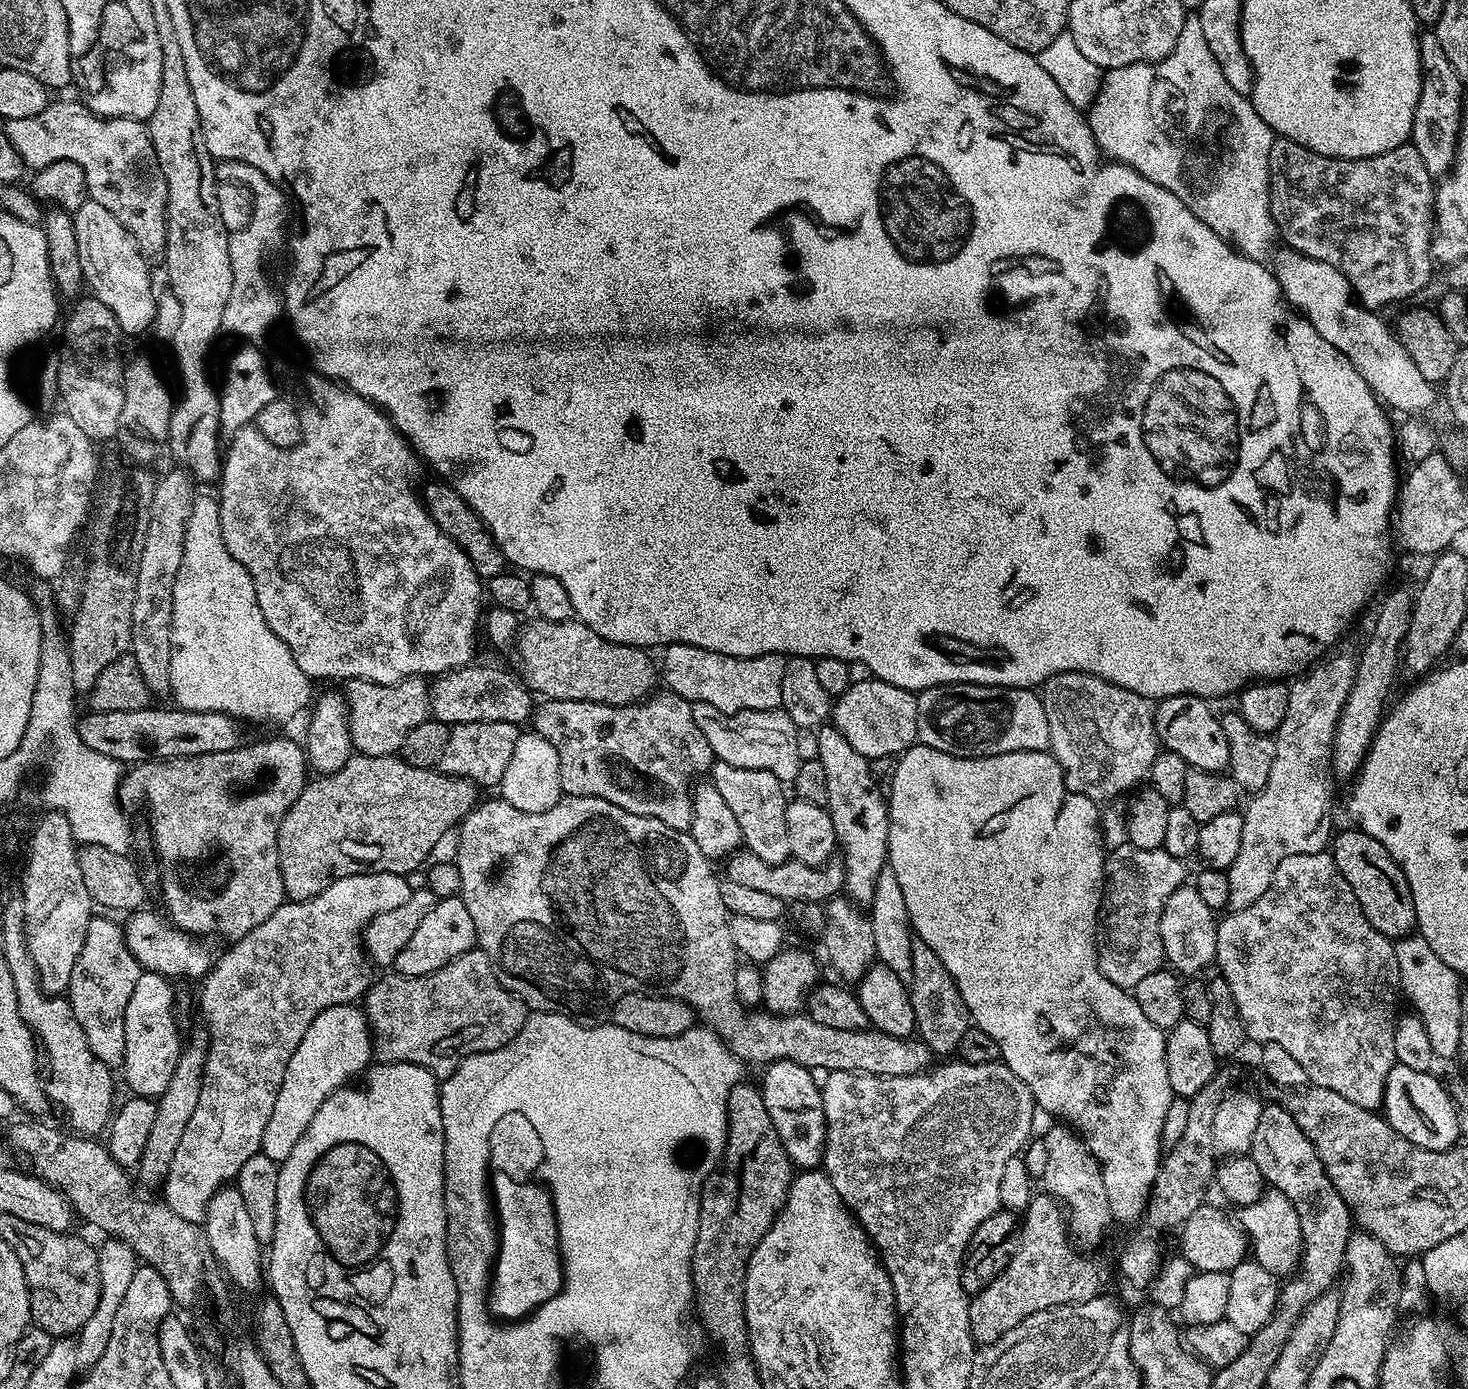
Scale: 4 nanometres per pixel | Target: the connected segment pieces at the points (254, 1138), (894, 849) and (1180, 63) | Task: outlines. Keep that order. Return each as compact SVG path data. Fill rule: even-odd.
M367 872L366 874L354 874L350 878L338 878L338 882L326 886L326 890L322 890L322 894L318 894L314 898L280 904L278 910L274 910L274 914L270 914L270 918L266 918L266 922L262 922L262 926L250 930L243 938L235 941L229 947L232 949L221 960L219 957L218 962L213 963L212 969L208 971L207 976L203 977L202 983L199 985L199 987L201 986L200 1012L204 1015L203 1023L208 1029L210 1038L202 1094L198 1094L198 1107L194 1109L194 1115L191 1116L190 1122L186 1126L186 1134L182 1134L182 1142L178 1142L178 1150L174 1150L168 1177L164 1179L162 1185L162 1191L164 1191L162 1199L170 1206L170 1210L174 1210L174 1214L178 1214L178 1218L186 1218L186 1222L203 1225L204 1219L208 1217L208 1203L212 1201L216 1191L225 1187L229 1182L235 1181L242 1166L246 1166L246 1161L260 1151L262 1134L266 1134L266 1122L270 1122L274 1101L278 1098L278 1090L282 1086L282 1078L286 1074L286 1062L290 1062L294 1050L298 1050L298 1042L302 1042L302 1034L306 1034L306 1030L310 1030L310 1022L314 1022L314 1018L318 1018L318 1014L322 1014L322 1010L330 1010L330 1006L359 1001L372 984L374 968L364 951L362 943L364 928L371 920L378 918L378 914L386 914L386 910L394 910L394 906L402 906L402 902L406 902L406 898L410 898L412 892L405 877L389 872Z
M917 742L911 748L899 754L898 759L895 761L895 767L892 769L890 775L891 782L892 789L887 789L886 792L886 799L888 801L887 867L894 870L894 875L897 876L898 882L902 886L902 895L906 897L906 910L910 914L910 922L912 923L912 931L915 939L926 942L926 946L930 946L930 950L934 950L934 954L938 954L938 959L942 961L942 966L946 966L946 970L950 970L950 978L954 978L954 982L958 986L958 994L962 994L962 1002L966 1002L966 1006L968 1007L968 1015L971 1023L975 1027L981 1028L986 1034L990 1034L990 1038L994 1038L994 1042L998 1042L998 1046L1000 1047L1000 1060L1006 1066L1010 1066L1010 1070L1014 1070L1014 1074L1018 1074L1018 1078L1022 1078L1022 1082L1026 1082L1032 1099L1036 1101L1036 1107L1046 1110L1054 1118L1060 1119L1061 1116L1064 1119L1061 1121L1067 1127L1075 1130L1084 1139L1086 1146L1092 1151L1096 1161L1100 1163L1102 1183L1106 1185L1106 1198L1112 1211L1112 1220L1116 1222L1121 1220L1124 1224L1134 1223L1139 1216L1141 1219L1145 1215L1148 1206L1148 1195L1152 1193L1154 1178L1160 1169L1160 1161L1162 1159L1160 1131L1162 1130L1162 1122L1166 1122L1166 1110L1170 1110L1170 1102L1174 1097L1172 1095L1172 1087L1170 1086L1170 1078L1166 1078L1165 1029L1154 1026L1154 1022L1150 1022L1150 1018L1146 1018L1146 1014L1142 1014L1142 1009L1138 1007L1138 1002L1132 997L1131 991L1114 986L1114 982L1110 982L1110 978L1106 978L1098 966L1098 958L1096 957L1096 930L1100 919L1100 901L1104 899L1106 849L1104 847L1104 836L1100 832L1101 809L1098 807L1097 801L1068 789L1064 781L1062 766L1056 760L1056 757L1052 755L1051 751L1011 752L1010 754L994 754L993 756L955 756L954 754L946 754L942 750L934 750L930 746Z
M1185 19L1182 34L1178 34L1178 42L1174 46L1174 50L1170 50L1170 54L1165 60L1107 69L1104 72L1104 81L1100 87L1098 98L1094 98L1091 108L1087 109L1086 119L1092 136L1096 139L1096 144L1109 161L1119 162L1138 170L1138 174L1150 178L1150 182L1162 186L1170 194L1177 196L1199 220L1206 226L1210 226L1210 230L1219 234L1236 251L1243 252L1251 260L1263 261L1265 259L1264 255L1271 250L1272 243L1278 240L1276 223L1272 217L1270 198L1268 197L1268 163L1270 162L1274 133L1269 124L1262 122L1262 118L1258 118L1251 99L1245 93L1234 90L1234 86L1230 86L1230 82L1226 82L1226 78L1222 74L1222 66L1218 66L1214 54L1210 54L1210 46L1206 46L1206 37L1202 34L1199 19Z

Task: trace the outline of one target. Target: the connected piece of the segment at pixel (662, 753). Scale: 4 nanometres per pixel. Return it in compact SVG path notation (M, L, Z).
M656 690L638 704L610 706L581 700L541 699L530 717L531 731L538 733L554 750L558 750L560 790L566 796L593 796L602 798L620 808L620 784L636 784L638 775L644 776L643 787L648 791L648 816L666 822L679 832L692 827L692 797L688 788L688 740L676 732L696 732L693 703L667 690Z

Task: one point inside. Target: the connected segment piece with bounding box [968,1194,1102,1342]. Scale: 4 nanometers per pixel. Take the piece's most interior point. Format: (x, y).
(1045, 1271)

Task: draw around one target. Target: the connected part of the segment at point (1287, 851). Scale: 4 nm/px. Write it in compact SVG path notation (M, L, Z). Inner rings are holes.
M1340 652L1329 660L1323 660L1319 661L1321 664L1309 676L1301 675L1291 681L1286 718L1282 718L1282 726L1278 726L1274 734L1276 745L1274 762L1270 762L1270 778L1266 778L1266 786L1262 786L1262 790L1249 799L1252 801L1249 802L1248 809L1243 809L1242 846L1238 850L1238 858L1234 858L1234 862L1226 870L1230 882L1228 908L1233 912L1250 906L1250 902L1258 902L1258 898L1266 894L1274 878L1274 870L1278 870L1278 862L1282 862L1282 858L1290 858L1294 854L1318 854L1329 847L1330 837L1334 832L1332 743L1342 706L1346 706L1346 698L1350 694L1350 688L1354 686L1356 656L1353 653Z

